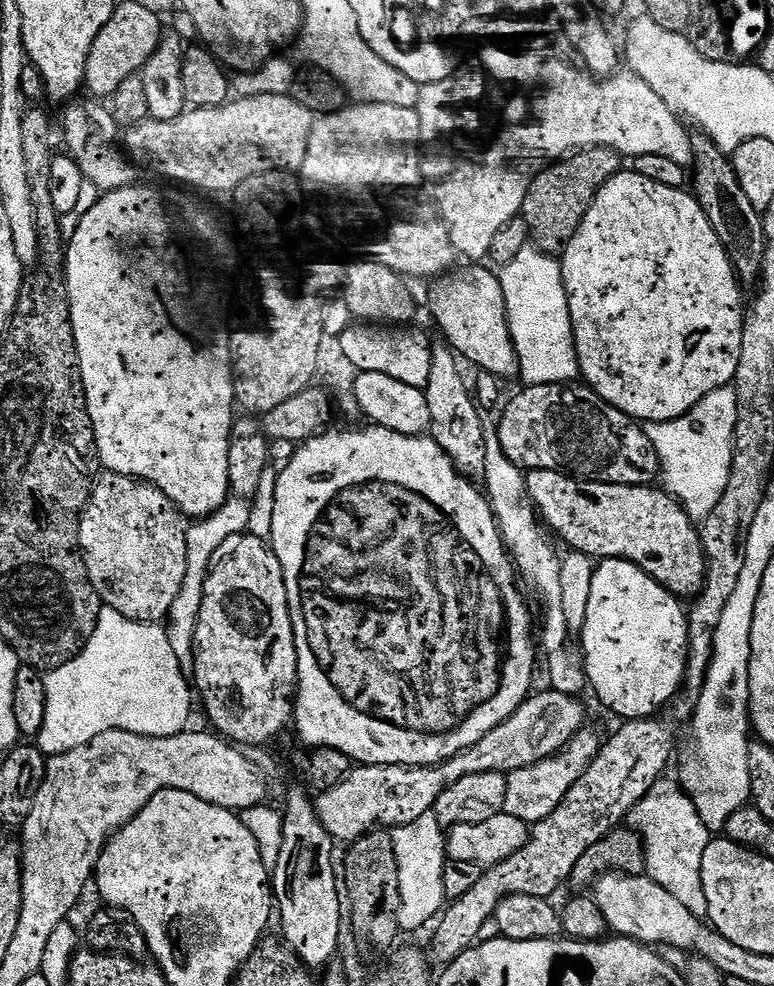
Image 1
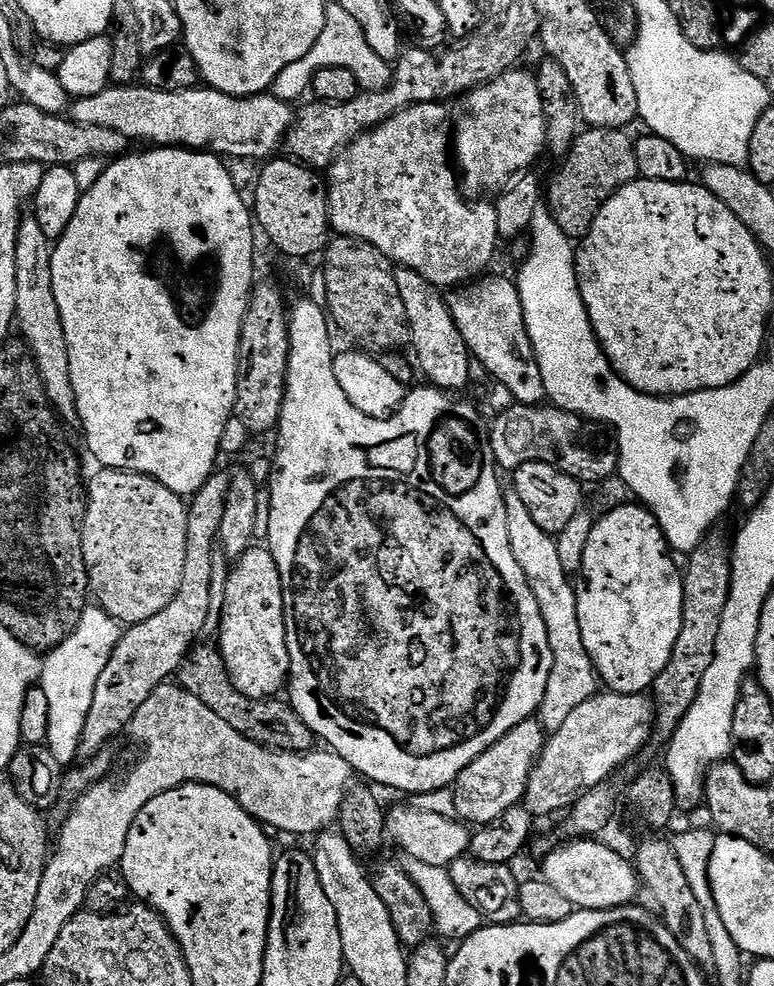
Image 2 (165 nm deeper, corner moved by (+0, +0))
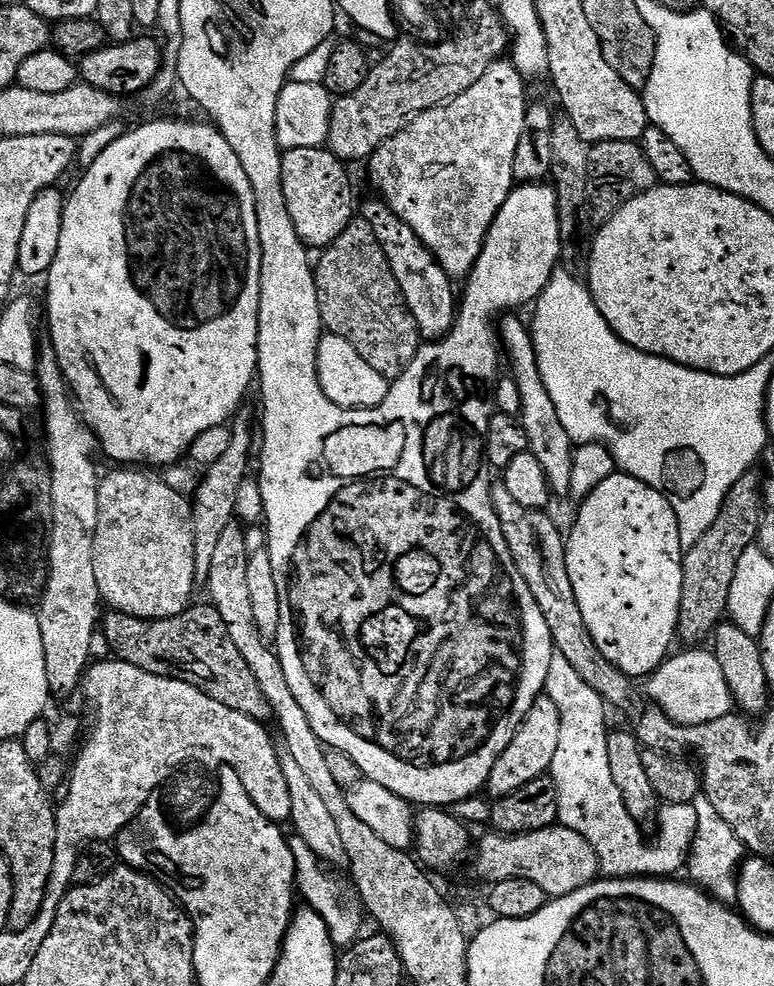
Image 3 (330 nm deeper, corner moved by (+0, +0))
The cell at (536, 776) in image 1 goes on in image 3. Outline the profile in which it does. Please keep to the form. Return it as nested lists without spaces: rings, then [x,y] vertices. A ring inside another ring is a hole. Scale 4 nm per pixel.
[[[692,646],[684,650],[688,652],[677,651],[647,677],[649,701],[657,704],[676,724],[702,726],[702,722],[714,722],[714,718],[722,718],[733,711],[734,699],[726,674],[718,664],[715,651],[708,649],[707,652],[706,649],[704,646]]]

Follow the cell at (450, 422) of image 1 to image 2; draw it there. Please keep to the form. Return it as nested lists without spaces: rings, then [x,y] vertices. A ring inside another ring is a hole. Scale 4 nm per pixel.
[[[396,268],[396,281],[398,282],[398,294],[402,294],[402,306],[406,306],[406,318],[410,322],[410,334],[412,335],[411,347],[413,349],[416,348],[416,360],[415,363],[418,365],[420,363],[420,368],[424,371],[424,376],[429,385],[433,388],[439,388],[449,394],[460,394],[464,387],[468,384],[468,379],[472,376],[472,368],[474,369],[474,357],[471,352],[468,351],[468,347],[466,346],[466,342],[462,338],[462,334],[458,330],[458,326],[454,322],[454,318],[450,314],[450,310],[448,309],[448,301],[446,299],[445,293],[441,291],[441,289],[437,288],[435,284],[431,284],[430,282],[426,282],[426,278],[422,278],[422,274],[418,274],[414,270],[410,270],[409,268]]]

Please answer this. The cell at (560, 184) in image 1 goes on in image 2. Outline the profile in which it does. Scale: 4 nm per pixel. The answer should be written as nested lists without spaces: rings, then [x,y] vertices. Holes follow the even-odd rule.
[[[589,127],[581,131],[580,137],[574,142],[574,146],[563,157],[560,169],[552,176],[552,181],[546,184],[546,207],[552,211],[553,218],[562,226],[562,234],[566,234],[573,242],[583,241],[588,235],[590,226],[594,226],[594,218],[602,210],[602,206],[622,186],[634,183],[640,176],[638,170],[638,158],[634,158],[634,140],[627,131],[618,128],[594,128]]]

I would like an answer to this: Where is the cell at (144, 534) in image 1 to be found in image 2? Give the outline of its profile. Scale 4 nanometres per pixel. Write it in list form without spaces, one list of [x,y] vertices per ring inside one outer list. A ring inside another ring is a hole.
[[[120,468],[99,469],[100,473],[96,477],[89,479],[86,484],[86,499],[88,509],[84,515],[84,529],[82,530],[82,554],[86,562],[88,571],[88,583],[90,585],[91,595],[96,596],[95,603],[103,608],[113,620],[124,626],[131,626],[138,622],[146,622],[146,618],[154,618],[178,594],[178,586],[182,586],[182,570],[186,567],[186,526],[188,525],[188,504],[179,496],[174,494],[162,482],[158,482],[149,476],[143,476],[137,472],[124,472]]]

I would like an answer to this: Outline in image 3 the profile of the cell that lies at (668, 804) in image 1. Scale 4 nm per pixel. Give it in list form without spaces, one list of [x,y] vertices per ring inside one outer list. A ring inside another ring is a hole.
[[[701,794],[696,797],[694,803],[698,814],[698,830],[692,843],[692,851],[688,854],[686,872],[693,876],[689,877],[709,896],[719,900],[721,904],[735,905],[738,900],[738,877],[746,856],[744,843],[720,817],[718,810],[714,810],[708,796]]]

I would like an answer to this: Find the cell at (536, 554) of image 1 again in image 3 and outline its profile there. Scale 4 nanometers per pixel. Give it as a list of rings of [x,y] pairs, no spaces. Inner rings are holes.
[[[553,651],[544,692],[562,714],[562,742],[558,742],[550,769],[551,778],[558,786],[559,823],[582,834],[582,838],[594,846],[600,860],[600,871],[607,879],[675,877],[676,871],[687,865],[698,830],[695,803],[664,804],[658,813],[660,837],[656,844],[647,844],[640,833],[643,832],[641,825],[637,824],[630,810],[626,810],[622,790],[618,790],[618,782],[614,782],[614,774],[610,774],[610,709],[598,690],[585,682],[560,652]]]

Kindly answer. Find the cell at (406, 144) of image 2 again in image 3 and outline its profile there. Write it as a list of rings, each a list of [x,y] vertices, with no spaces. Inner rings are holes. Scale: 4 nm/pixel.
[[[501,58],[470,90],[439,108],[411,117],[404,129],[375,149],[367,161],[372,184],[381,192],[377,193],[384,203],[411,226],[453,278],[467,278],[471,274],[484,249],[490,226],[513,190],[514,153],[518,151],[518,138],[522,138],[530,105],[529,98],[524,97],[524,87],[526,81],[513,61]]]

